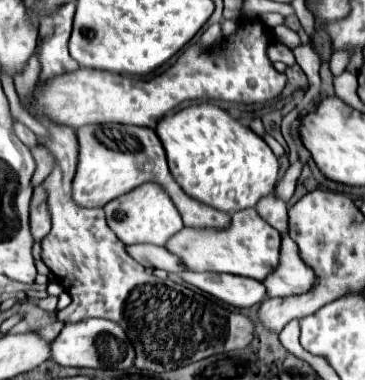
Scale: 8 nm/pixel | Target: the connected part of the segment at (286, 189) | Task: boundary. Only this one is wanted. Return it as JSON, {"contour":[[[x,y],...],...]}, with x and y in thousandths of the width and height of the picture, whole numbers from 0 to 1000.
{"contour":[[[825,418],[792,434],[792,445],[781,450],[781,461],[759,476],[759,492],[753,492],[753,508],[748,508],[759,524],[770,524],[770,529],[786,534],[786,529],[803,518],[814,471],[819,471],[819,461],[825,461],[825,445],[830,445],[830,424],[825,424]]]}

